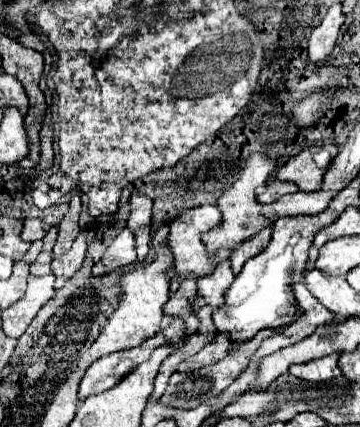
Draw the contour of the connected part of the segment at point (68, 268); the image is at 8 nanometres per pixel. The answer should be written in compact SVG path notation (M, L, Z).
M80 233L70 251L66 251L62 257L52 259L52 273L56 277L56 287L62 287L82 267L84 255L86 255L86 239Z

